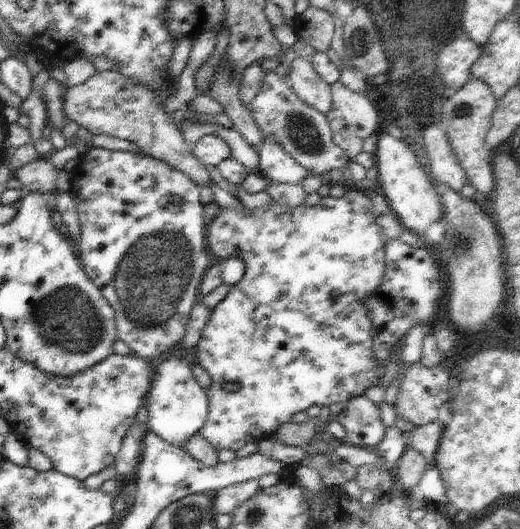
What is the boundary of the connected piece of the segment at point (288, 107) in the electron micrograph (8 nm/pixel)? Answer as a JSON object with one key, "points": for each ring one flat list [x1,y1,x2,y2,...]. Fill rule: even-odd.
{"points":[[267,73,261,83,261,91,249,103,249,111,263,141,277,141,283,153,287,153,293,161,303,165,309,171,309,177,323,177,333,169,343,169,349,163,345,151,335,145,333,133,329,129,329,121,325,113,319,113,315,107,303,103,289,83,279,77,279,73]]}

